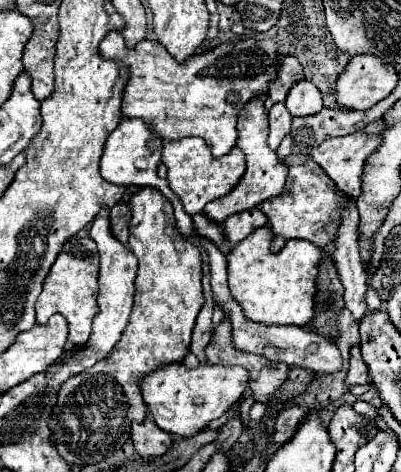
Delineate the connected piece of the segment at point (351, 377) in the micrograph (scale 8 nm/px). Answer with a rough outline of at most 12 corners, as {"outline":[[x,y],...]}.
{"outline":[[351,348],[351,366],[347,372],[347,384],[367,384],[369,372],[361,358],[361,350]]}

